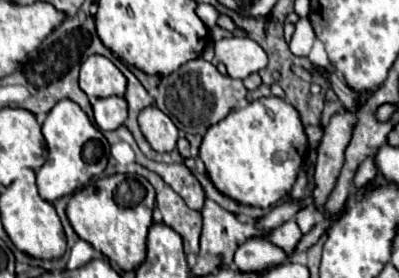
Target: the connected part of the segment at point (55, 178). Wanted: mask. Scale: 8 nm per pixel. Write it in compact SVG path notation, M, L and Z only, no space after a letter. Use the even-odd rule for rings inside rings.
M61 100L51 108L43 122L43 136L49 150L47 162L37 170L37 188L43 200L55 202L61 196L73 194L75 190L85 188L91 178L99 176L107 168L111 146L103 132L73 100Z

